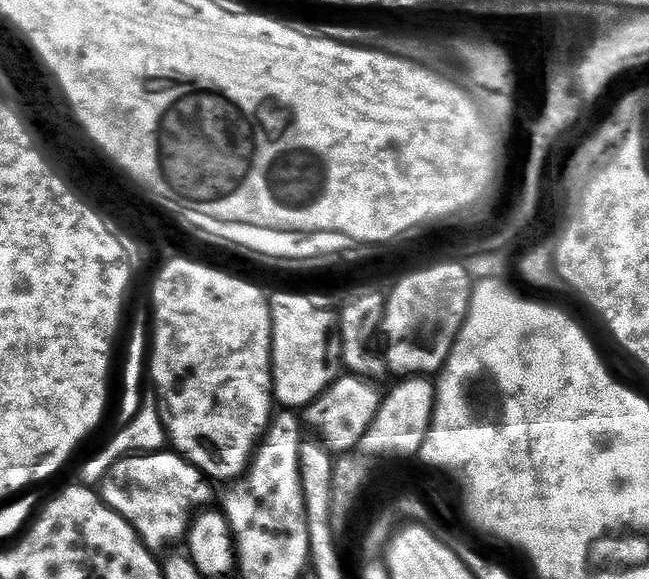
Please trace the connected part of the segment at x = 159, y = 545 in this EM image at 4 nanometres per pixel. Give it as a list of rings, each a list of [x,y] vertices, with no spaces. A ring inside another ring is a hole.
[[[161,450],[125,456],[117,462],[104,476],[102,499],[137,532],[149,552],[160,554],[163,548],[168,548],[179,540],[181,543],[187,537],[197,515],[203,513],[211,505],[208,503],[212,500],[212,487],[214,487],[213,481],[200,469],[195,468],[189,460],[185,460],[175,451]]]

